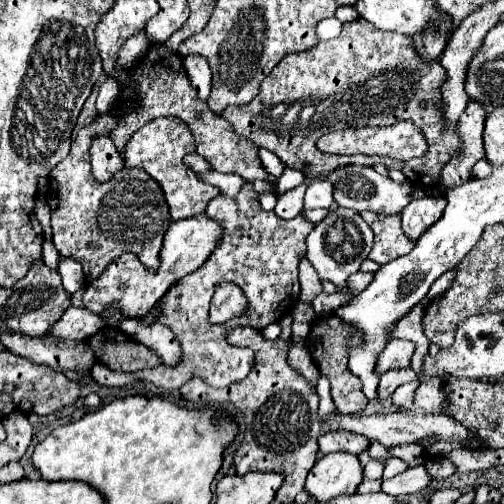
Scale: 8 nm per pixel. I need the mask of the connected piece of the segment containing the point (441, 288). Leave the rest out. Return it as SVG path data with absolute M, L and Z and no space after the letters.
M451 270L451 272L445 272L439 280L435 280L435 284L431 286L431 290L429 290L429 294L427 294L427 298L429 300L433 300L433 298L437 298L437 296L441 296L443 292L447 292L447 288L451 288L451 280L455 278L455 272L457 270Z

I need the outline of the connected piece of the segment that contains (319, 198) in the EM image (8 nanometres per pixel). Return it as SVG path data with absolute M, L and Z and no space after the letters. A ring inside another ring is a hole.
M325 180L313 182L313 186L305 192L305 206L303 210L315 210L315 208L331 208L333 204L333 186Z

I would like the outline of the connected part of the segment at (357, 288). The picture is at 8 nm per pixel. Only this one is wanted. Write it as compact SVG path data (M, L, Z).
M357 272L355 276L351 276L349 288L353 290L353 294L359 294L363 288L367 288L371 284L373 276L375 276L375 272Z

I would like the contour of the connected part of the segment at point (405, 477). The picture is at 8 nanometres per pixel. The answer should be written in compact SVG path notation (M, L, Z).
M415 466L415 468L407 468L405 472L389 478L389 480L383 480L381 490L387 494L403 496L403 494L413 494L413 492L427 488L429 482L431 482L431 476L427 474L425 466Z

